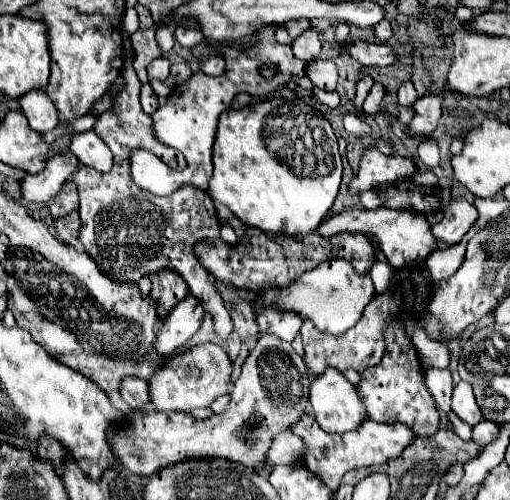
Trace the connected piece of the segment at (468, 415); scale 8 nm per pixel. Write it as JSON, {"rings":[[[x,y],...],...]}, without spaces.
{"rings":[[[458,382],[454,386],[454,392],[452,392],[452,410],[464,420],[468,422],[470,426],[474,426],[476,422],[480,422],[482,414],[476,406],[476,400],[474,400],[474,394],[472,394],[472,386],[468,382]]]}

